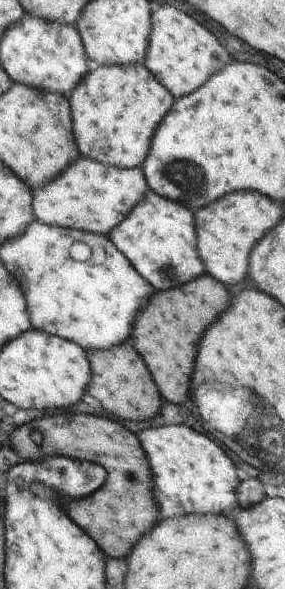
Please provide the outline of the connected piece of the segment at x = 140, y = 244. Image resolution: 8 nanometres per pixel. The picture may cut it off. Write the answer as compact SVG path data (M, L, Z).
M151 190L108 237L155 291L177 288L206 274L205 265L196 249L194 213L185 205L163 198Z

